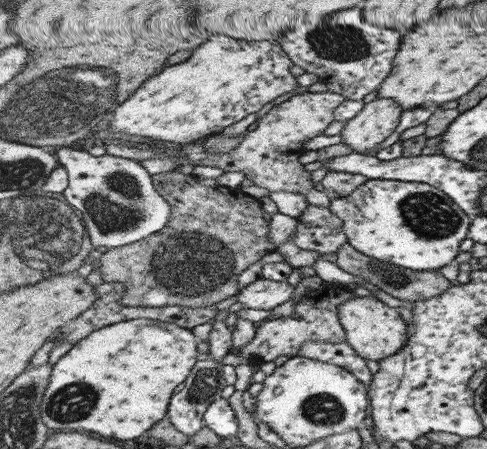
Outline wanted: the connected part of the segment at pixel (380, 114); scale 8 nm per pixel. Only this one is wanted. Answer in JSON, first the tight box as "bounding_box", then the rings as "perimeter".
{"bounding_box":[340,98,401,154],"perimeter":[[[390,98],[365,102],[354,118],[344,123],[340,138],[354,153],[366,154],[392,134],[399,121],[401,108]]]}

